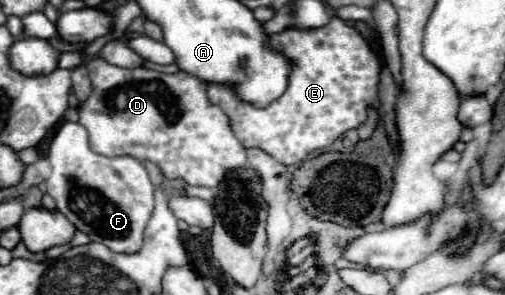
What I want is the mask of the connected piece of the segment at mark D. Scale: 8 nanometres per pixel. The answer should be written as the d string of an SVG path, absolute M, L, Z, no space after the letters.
M100 58L90 60L86 68L92 80L92 94L88 100L80 104L80 110L88 114L80 116L80 124L88 130L90 146L94 152L102 156L130 154L140 162L150 160L160 166L166 180L182 178L190 186L208 186L208 188L218 188L228 172L244 167L250 168L248 166L250 148L246 150L236 140L228 116L220 108L208 102L204 84L196 76L190 76L186 72L162 74L156 70L148 70L144 66L118 68Z

